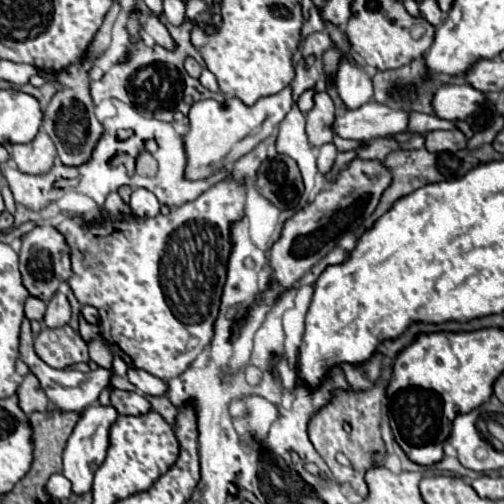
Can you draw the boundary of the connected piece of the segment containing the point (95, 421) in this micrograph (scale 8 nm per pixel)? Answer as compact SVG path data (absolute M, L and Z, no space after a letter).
M90 404L82 414L80 420L74 426L72 436L66 442L64 450L64 476L72 482L74 494L86 494L92 488L94 472L106 458L106 450L110 444L110 426L116 422L118 412L114 406L102 406L102 404Z

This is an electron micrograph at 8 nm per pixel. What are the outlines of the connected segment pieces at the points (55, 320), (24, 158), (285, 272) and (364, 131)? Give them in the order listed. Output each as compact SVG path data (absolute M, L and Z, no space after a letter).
M56 292L54 298L48 302L46 306L46 316L44 316L44 324L50 326L50 328L60 328L60 326L66 326L68 320L70 320L70 304L68 304L68 298L64 292Z
M38 132L36 138L28 144L12 146L12 160L18 164L18 170L24 174L46 174L56 160L56 148L46 132Z
M356 158L346 170L342 170L338 182L334 182L330 190L322 190L310 206L296 212L290 220L286 220L278 242L270 250L270 270L272 270L270 284L278 284L284 290L294 288L298 280L310 270L308 262L314 260L312 258L314 252L330 244L330 240L336 242L346 230L358 228L362 220L374 212L390 180L392 180L390 170L376 160Z
M370 102L354 110L336 114L332 130L340 138L370 140L380 136L394 136L408 126L408 112L402 108L390 108L388 104Z

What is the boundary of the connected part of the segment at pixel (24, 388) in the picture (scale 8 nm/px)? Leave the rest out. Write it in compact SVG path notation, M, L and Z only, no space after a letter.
M30 372L24 376L22 384L18 386L18 398L20 398L20 408L26 414L32 412L44 412L48 408L48 398L42 392L42 386L38 382L38 378Z

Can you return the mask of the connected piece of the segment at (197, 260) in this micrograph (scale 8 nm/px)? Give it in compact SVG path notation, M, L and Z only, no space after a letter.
M266 140L242 156L242 160L230 168L230 178L216 182L196 200L172 208L170 214L158 214L154 218L136 218L134 214L116 218L106 216L98 222L86 222L82 216L68 216L56 224L56 230L70 248L72 278L68 284L74 296L80 304L94 306L100 312L98 326L102 338L108 346L114 346L114 352L120 354L130 368L140 368L156 378L168 380L180 376L196 360L202 348L210 344L232 252L230 228L244 218L248 184L266 158L266 146L270 142L274 140Z

